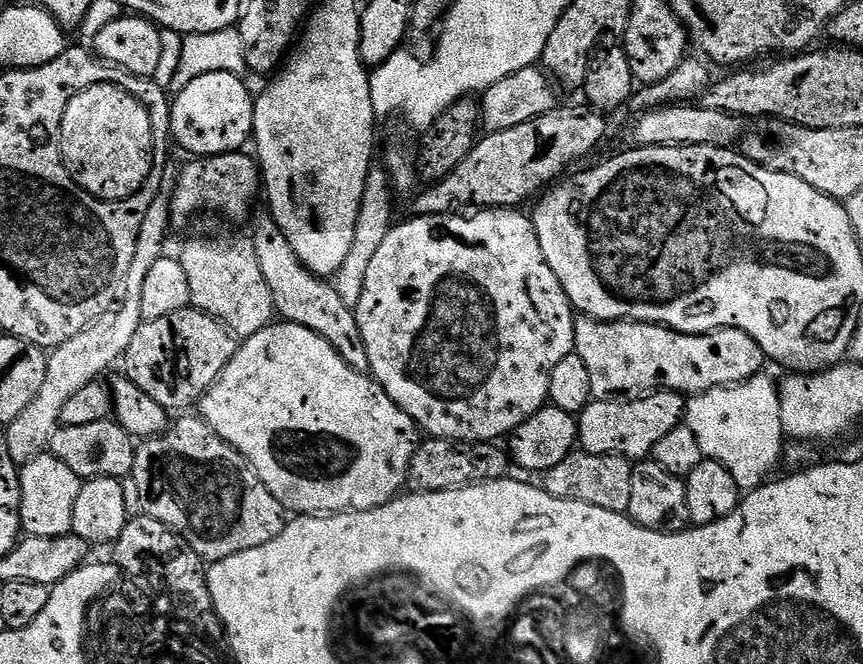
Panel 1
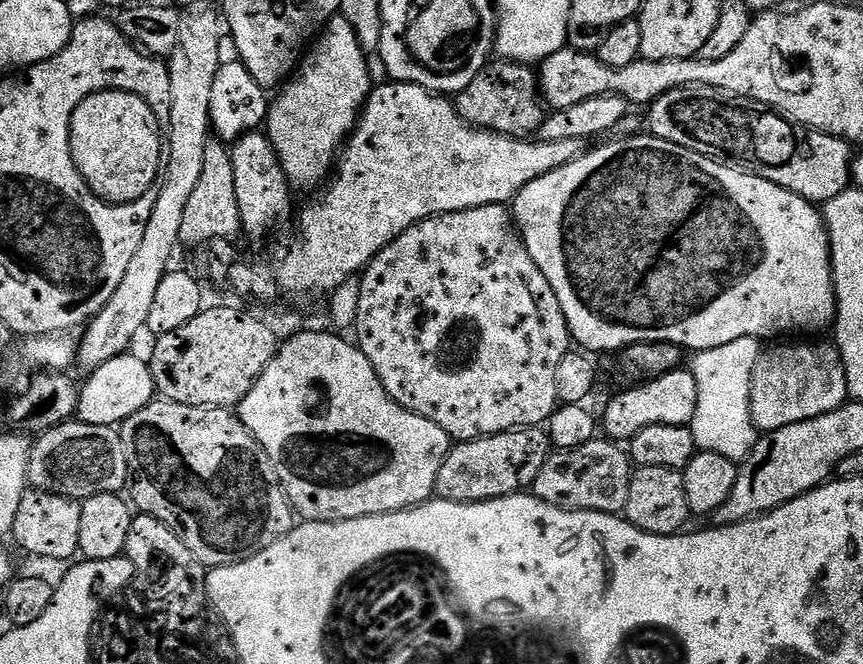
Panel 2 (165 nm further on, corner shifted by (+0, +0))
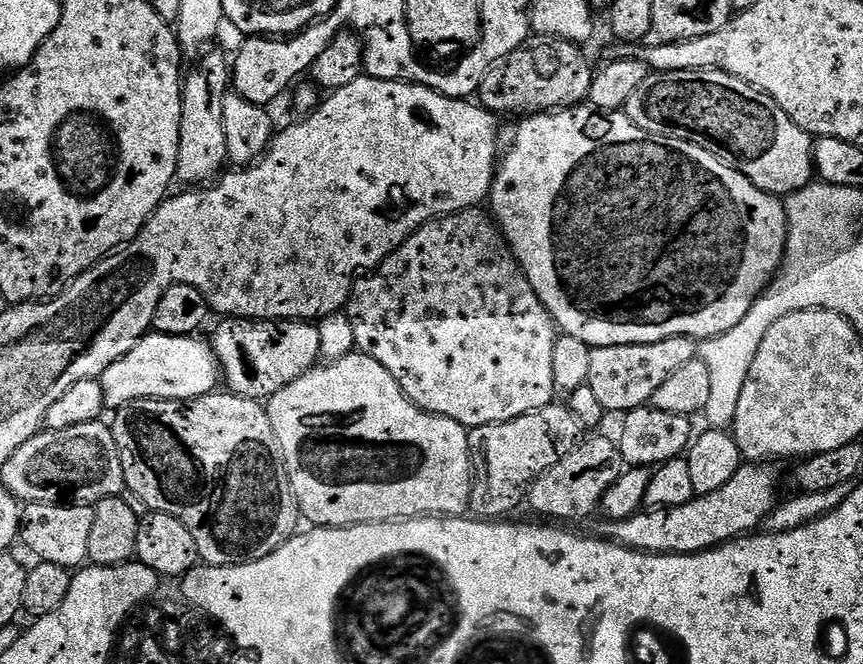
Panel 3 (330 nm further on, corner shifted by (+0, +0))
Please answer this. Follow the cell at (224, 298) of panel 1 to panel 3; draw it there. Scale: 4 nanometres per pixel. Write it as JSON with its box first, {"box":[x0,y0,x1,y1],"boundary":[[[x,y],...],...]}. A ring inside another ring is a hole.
{"box":[176,50,230,186],"boundary":[[[208,50],[199,57],[196,69],[183,81],[182,134],[178,142],[176,180],[184,186],[204,186],[215,181],[229,163],[226,126],[223,125],[224,100],[230,91],[230,60],[220,52]]]}

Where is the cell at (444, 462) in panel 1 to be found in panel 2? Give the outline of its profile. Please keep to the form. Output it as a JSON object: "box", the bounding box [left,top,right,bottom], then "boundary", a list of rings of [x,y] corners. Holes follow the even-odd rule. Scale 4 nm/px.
{"box":[435,426,550,504],"boundary":[[[540,426],[457,443],[448,451],[442,470],[438,470],[435,495],[441,500],[463,504],[480,504],[483,500],[515,496],[531,489],[538,478],[538,470],[542,470],[549,455],[550,437]]]}

